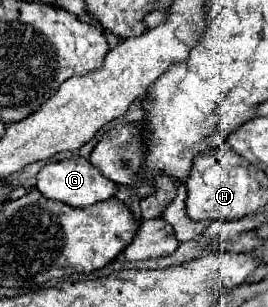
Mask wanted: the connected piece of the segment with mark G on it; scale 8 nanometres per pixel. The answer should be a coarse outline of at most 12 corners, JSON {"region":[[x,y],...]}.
{"region":[[88,158],[46,164],[36,188],[88,208],[116,194]]}

